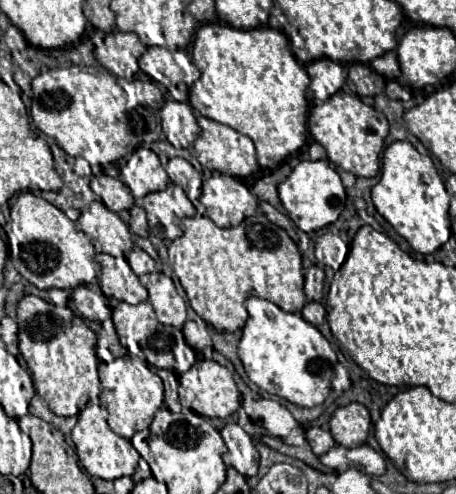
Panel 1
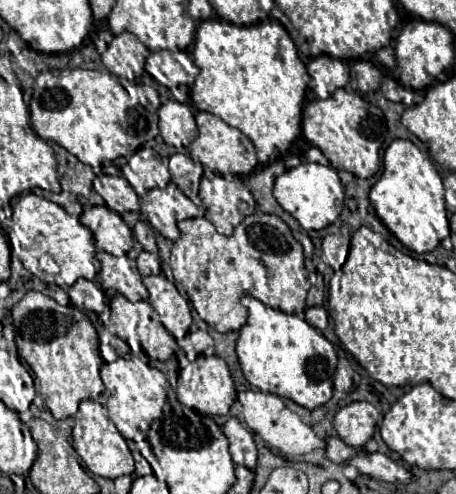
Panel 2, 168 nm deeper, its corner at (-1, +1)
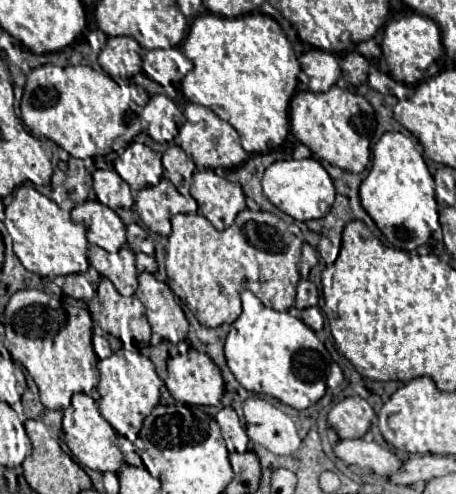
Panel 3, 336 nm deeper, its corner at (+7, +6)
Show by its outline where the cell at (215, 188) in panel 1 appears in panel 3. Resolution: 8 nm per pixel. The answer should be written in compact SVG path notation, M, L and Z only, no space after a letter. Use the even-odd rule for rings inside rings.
M213 169L194 174L190 194L198 202L198 214L208 218L216 230L228 228L236 214L246 208L240 184L218 176Z

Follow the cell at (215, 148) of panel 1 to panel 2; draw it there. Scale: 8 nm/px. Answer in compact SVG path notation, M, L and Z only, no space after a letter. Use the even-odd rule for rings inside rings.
M206 111L196 113L196 125L198 125L198 137L190 145L190 157L194 161L198 159L204 167L208 167L208 169L212 169L214 173L220 173L220 175L224 175L224 173L250 175L254 171L254 167L258 165L256 149L244 133L240 133L238 129L224 123L220 117L206 113Z

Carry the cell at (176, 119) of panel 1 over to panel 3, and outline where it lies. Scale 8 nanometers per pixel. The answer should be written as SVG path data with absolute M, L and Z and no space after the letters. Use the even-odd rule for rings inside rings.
M164 94L152 96L140 117L148 122L148 134L160 144L174 144L178 128L186 122L182 110Z

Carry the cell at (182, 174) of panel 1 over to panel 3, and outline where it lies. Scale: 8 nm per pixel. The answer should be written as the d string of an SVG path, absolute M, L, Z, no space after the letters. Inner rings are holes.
M180 146L168 148L162 154L163 176L168 178L180 194L190 198L190 184L192 184L192 174L196 171L194 162L184 154Z

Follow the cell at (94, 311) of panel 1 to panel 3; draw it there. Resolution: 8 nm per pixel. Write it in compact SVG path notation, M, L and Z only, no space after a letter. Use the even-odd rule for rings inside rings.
M70 274L70 276L66 276L66 282L64 282L62 290L70 298L84 300L84 302L90 302L94 298L94 294L96 294L94 288L92 288L92 284L86 280L84 274Z

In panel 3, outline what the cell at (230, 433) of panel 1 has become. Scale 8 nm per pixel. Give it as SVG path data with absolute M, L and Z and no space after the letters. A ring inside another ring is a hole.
M222 408L216 414L216 422L222 430L222 438L228 446L228 452L246 452L248 450L246 430L242 428L242 424L232 408Z

